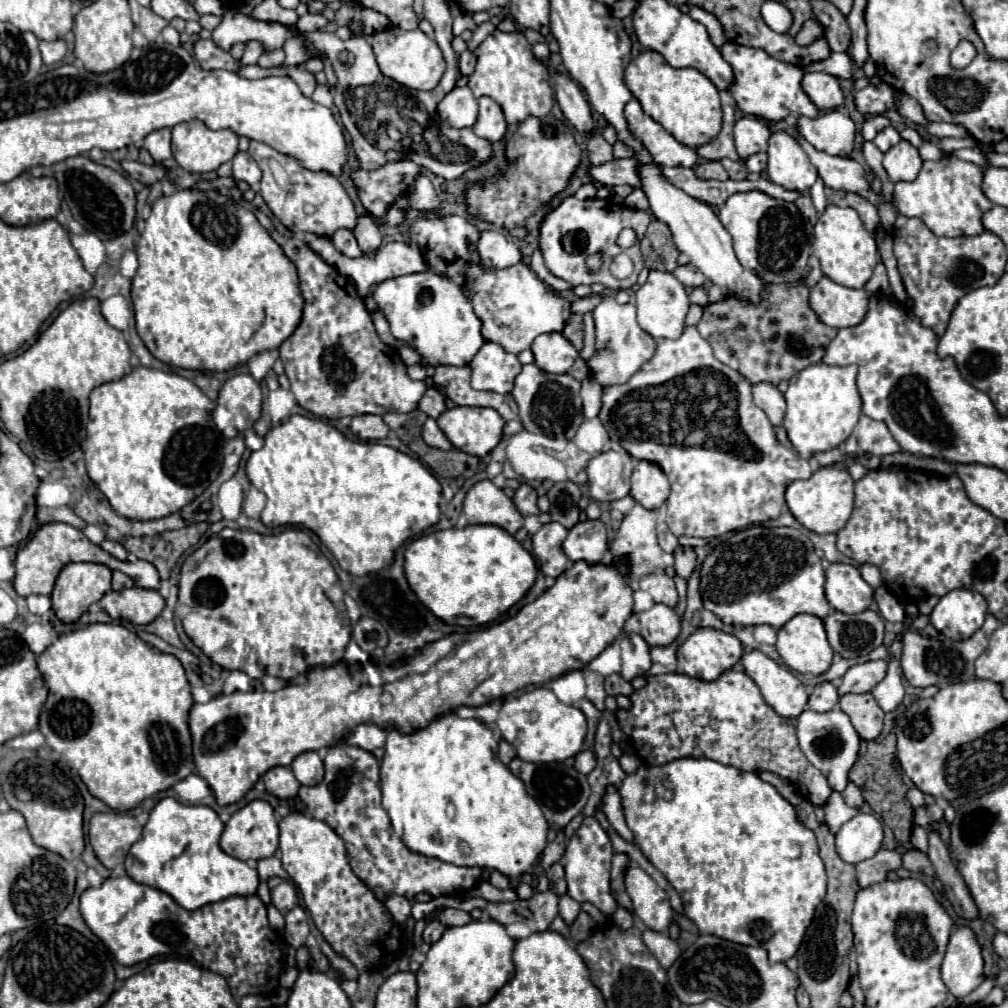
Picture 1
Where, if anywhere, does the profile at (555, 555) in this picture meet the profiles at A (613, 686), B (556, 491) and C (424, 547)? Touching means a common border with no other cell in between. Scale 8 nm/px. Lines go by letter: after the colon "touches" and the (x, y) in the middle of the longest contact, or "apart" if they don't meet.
A: apart
B: touches (560, 524)
C: touches (535, 561)

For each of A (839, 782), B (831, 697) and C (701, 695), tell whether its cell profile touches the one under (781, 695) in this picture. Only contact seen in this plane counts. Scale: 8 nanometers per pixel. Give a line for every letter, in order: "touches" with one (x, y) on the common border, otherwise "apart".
A: touches (800, 713)
B: touches (807, 698)
C: touches (762, 696)

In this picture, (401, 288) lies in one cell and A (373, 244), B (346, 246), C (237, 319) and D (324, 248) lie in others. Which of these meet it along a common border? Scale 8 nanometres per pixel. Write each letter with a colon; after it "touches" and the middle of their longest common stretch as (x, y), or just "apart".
A: apart
B: apart
C: apart
D: touches (396, 276)

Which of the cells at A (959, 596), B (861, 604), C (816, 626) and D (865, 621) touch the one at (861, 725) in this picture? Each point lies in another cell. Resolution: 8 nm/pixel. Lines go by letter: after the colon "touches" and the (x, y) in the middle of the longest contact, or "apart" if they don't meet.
A: apart
B: apart
C: apart
D: apart

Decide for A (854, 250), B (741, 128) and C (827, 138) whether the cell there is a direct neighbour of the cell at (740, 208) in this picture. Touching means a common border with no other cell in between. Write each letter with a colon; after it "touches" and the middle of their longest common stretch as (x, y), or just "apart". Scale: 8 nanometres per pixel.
A: touches (810, 245)
B: apart
C: apart

